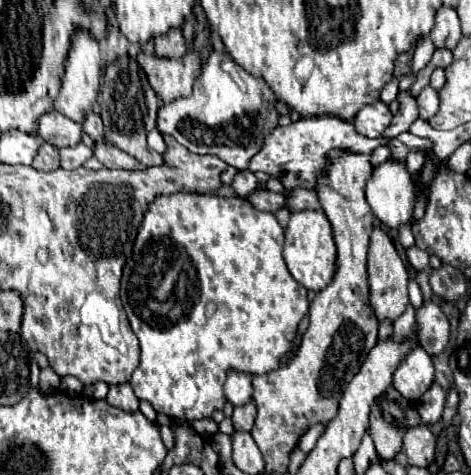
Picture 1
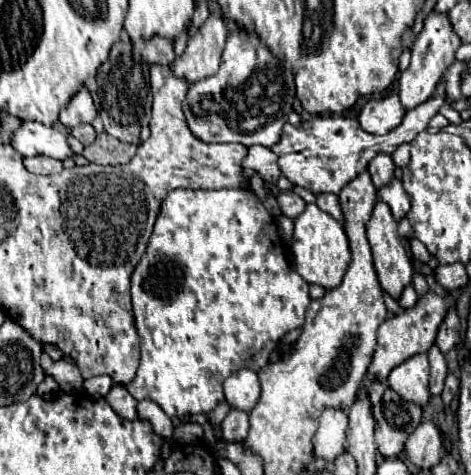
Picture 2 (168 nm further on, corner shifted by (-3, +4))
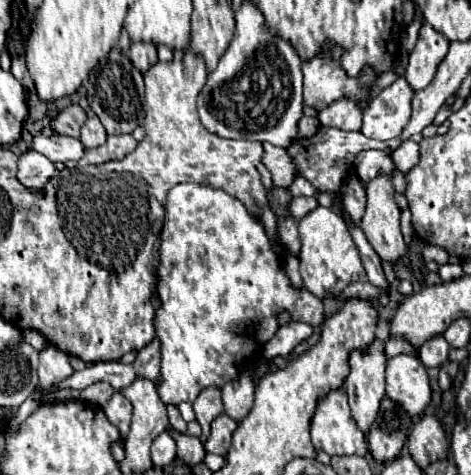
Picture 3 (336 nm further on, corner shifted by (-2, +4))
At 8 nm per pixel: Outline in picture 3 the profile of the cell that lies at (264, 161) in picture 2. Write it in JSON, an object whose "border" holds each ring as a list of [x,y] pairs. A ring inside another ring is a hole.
{"border":[[[262,144],[264,154],[262,154],[262,164],[270,170],[274,186],[288,188],[296,176],[296,166],[292,164],[292,158],[286,154],[284,148],[276,148],[272,144]]]}

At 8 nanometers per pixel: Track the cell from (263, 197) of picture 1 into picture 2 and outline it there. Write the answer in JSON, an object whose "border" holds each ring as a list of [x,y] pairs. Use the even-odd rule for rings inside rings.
{"border":[[[291,190],[289,192],[281,192],[277,202],[279,202],[279,208],[283,210],[283,214],[289,216],[291,220],[295,220],[295,216],[299,216],[307,206],[307,202],[301,196],[297,196],[295,192],[291,192]]]}

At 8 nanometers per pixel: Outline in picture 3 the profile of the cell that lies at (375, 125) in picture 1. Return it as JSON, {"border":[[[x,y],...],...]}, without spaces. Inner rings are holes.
{"border":[[[400,76],[392,86],[384,88],[376,98],[370,100],[364,112],[362,134],[376,140],[398,138],[410,120],[412,96],[414,90],[408,86],[404,76]]]}

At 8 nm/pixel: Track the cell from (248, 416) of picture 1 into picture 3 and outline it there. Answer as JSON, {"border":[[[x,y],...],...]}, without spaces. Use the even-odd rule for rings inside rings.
{"border":[[[220,414],[220,416],[212,422],[210,438],[208,438],[208,442],[204,444],[206,452],[214,452],[214,454],[220,454],[220,456],[226,456],[226,452],[230,450],[230,442],[232,442],[234,428],[238,428],[236,420],[232,420],[232,418],[226,416],[226,414]]]}

